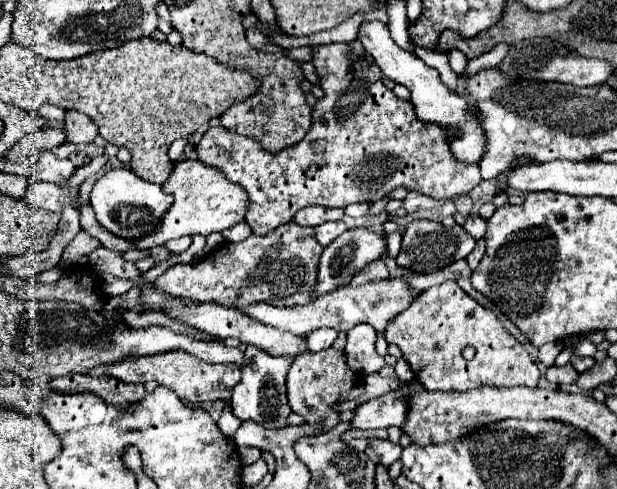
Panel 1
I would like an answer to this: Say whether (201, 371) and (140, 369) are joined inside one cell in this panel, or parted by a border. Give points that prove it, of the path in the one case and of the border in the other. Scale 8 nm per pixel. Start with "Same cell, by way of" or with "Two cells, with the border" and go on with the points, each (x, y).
Same cell, by way of (188, 373), (157, 370)

